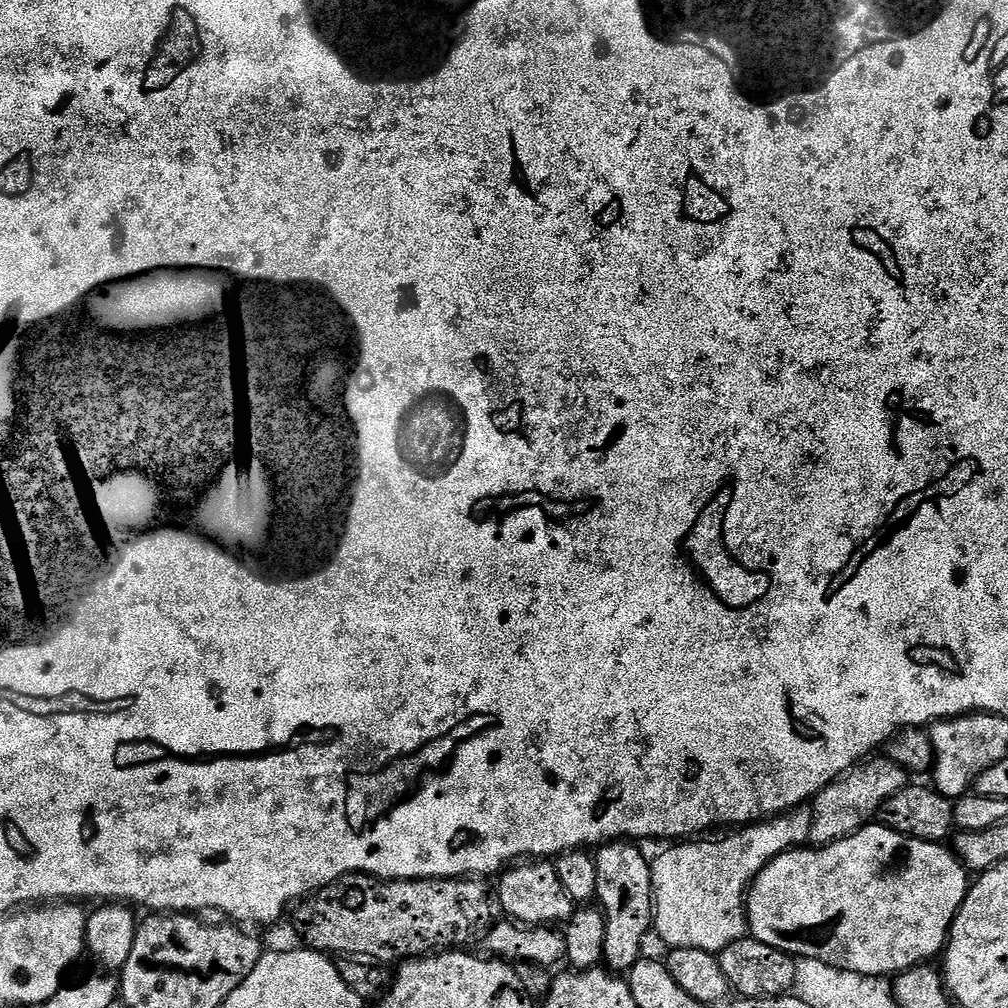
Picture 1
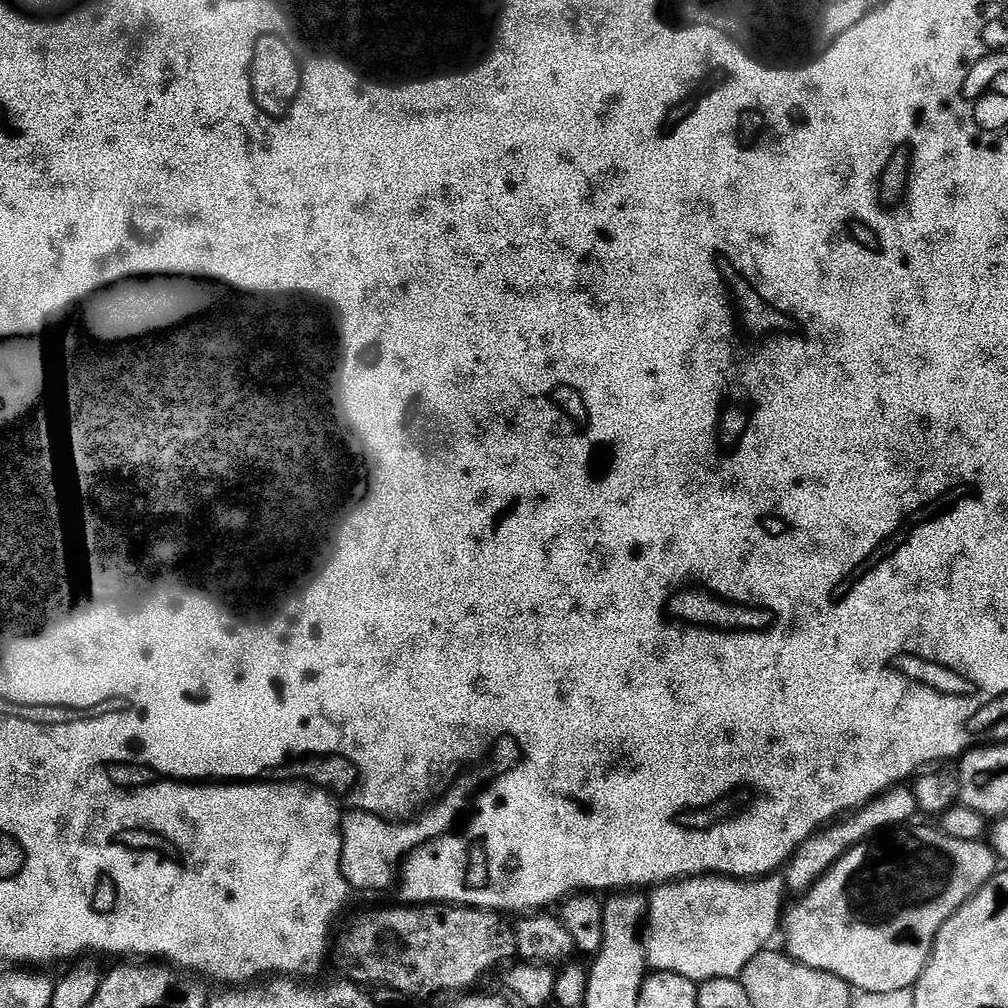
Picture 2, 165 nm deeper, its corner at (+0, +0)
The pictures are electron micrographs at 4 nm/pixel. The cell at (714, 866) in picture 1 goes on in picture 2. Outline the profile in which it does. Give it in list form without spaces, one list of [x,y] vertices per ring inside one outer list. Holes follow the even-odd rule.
[[[772,873],[755,880],[735,880],[725,876],[685,877],[657,885],[649,895],[648,918],[645,921],[644,949],[653,971],[676,973],[695,984],[714,978],[737,979],[750,959],[765,951],[768,942],[780,930],[787,895],[785,873]]]

